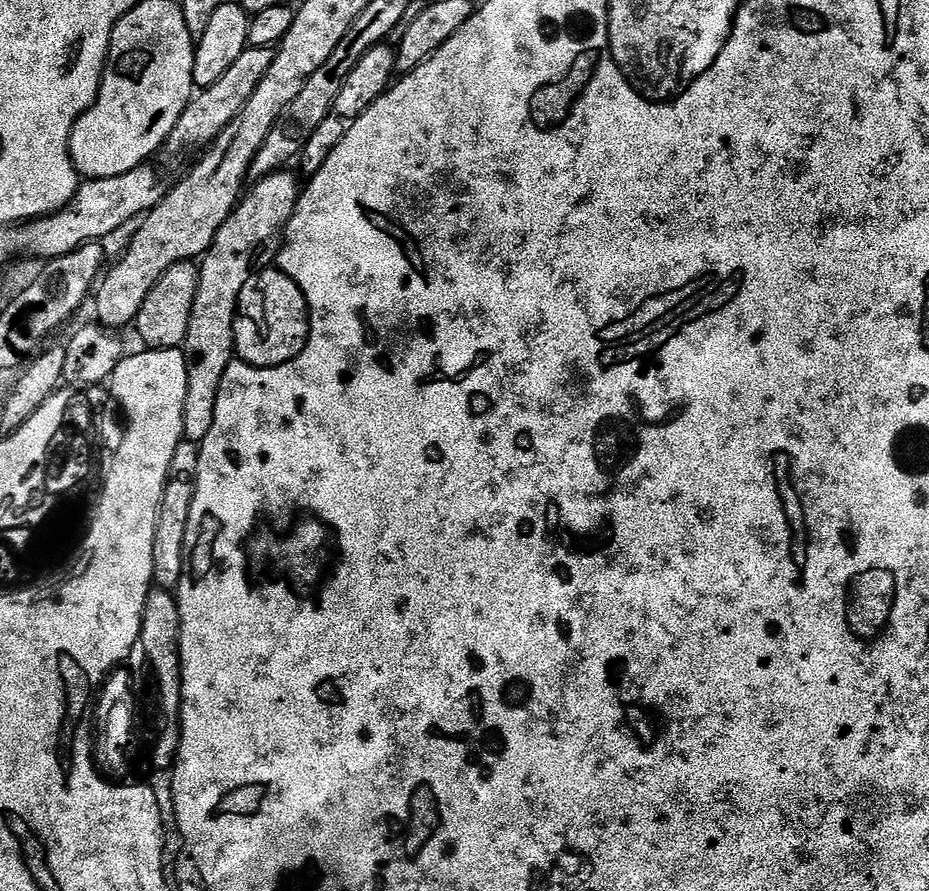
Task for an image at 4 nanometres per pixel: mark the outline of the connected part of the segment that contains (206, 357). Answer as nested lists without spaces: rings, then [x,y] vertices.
[[[292,170],[275,172],[255,181],[243,193],[240,203],[226,218],[214,242],[199,261],[198,294],[194,298],[194,310],[190,314],[190,330],[186,330],[186,338],[182,345],[186,358],[186,402],[182,410],[182,430],[184,439],[196,445],[204,441],[206,434],[210,434],[210,426],[214,426],[214,406],[218,406],[218,390],[222,386],[222,374],[226,374],[228,367],[234,363],[234,322],[239,295],[242,294],[242,288],[250,281],[252,275],[273,267],[274,261],[279,257],[280,245],[284,242],[284,231],[294,214],[296,203],[300,200],[301,191],[301,181],[296,181]]]

